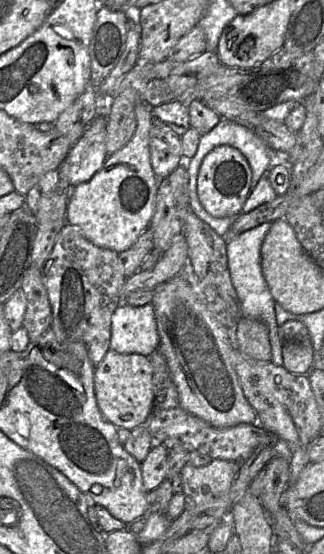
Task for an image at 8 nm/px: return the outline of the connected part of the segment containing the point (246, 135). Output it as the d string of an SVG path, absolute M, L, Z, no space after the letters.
M221 118L221 120L209 132L200 136L196 153L191 159L186 160L187 162L184 163L184 167L188 174L189 207L199 219L207 223L218 235L225 236L238 215L231 215L222 218L211 216L201 205L197 194L197 176L202 160L207 153L220 145L229 145L238 149L246 158L251 168L251 184L246 199L252 193L259 179L263 175L267 174L271 167L271 159L266 142L254 129L225 118Z

